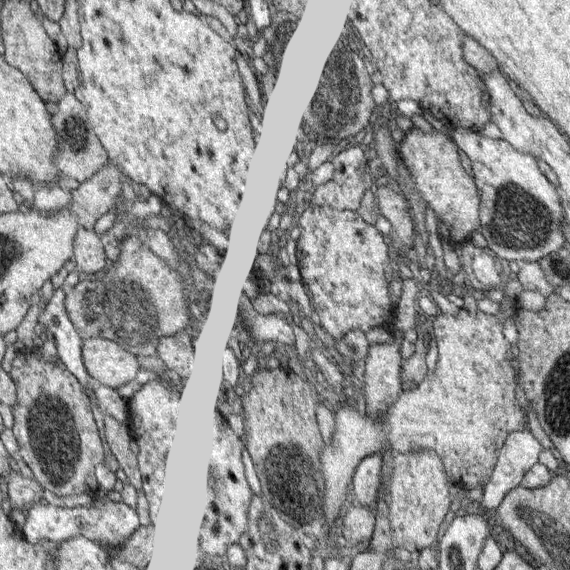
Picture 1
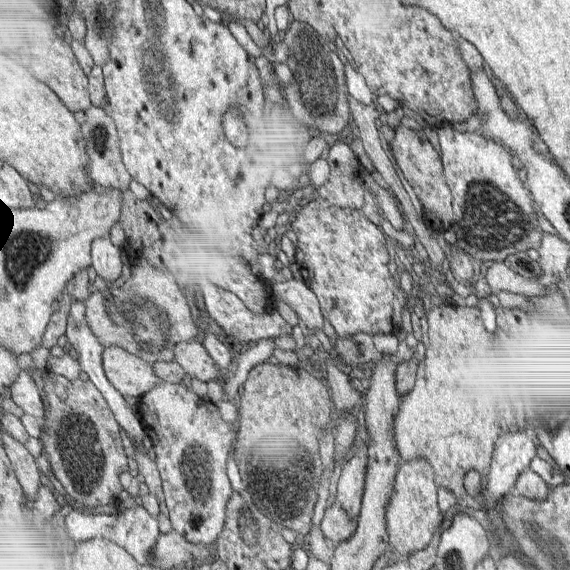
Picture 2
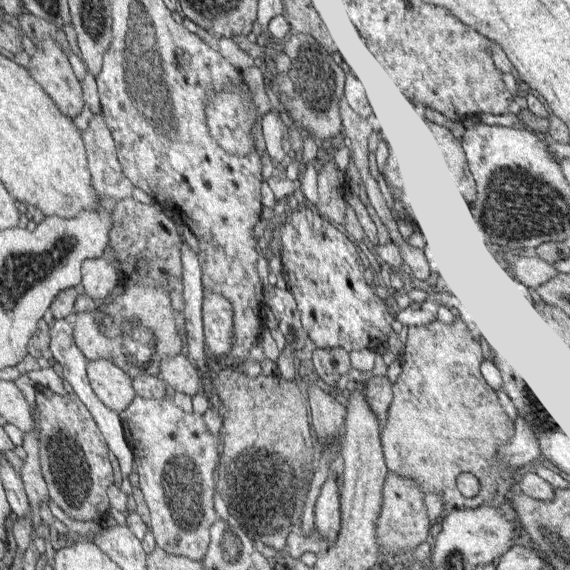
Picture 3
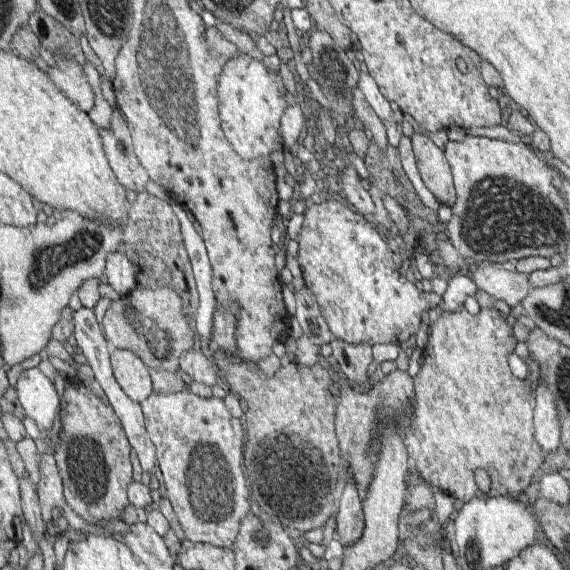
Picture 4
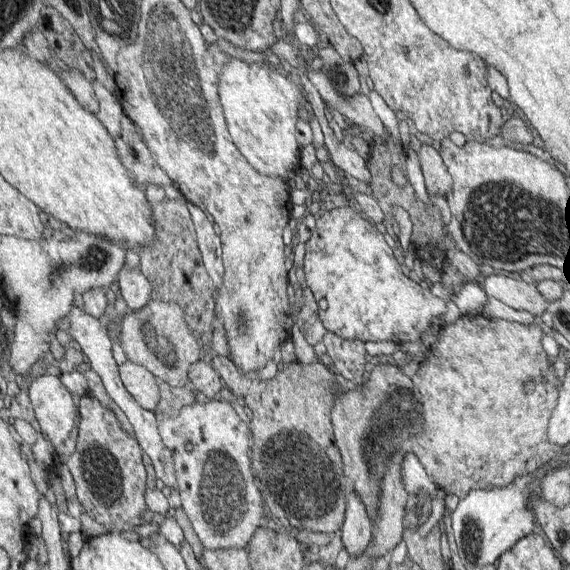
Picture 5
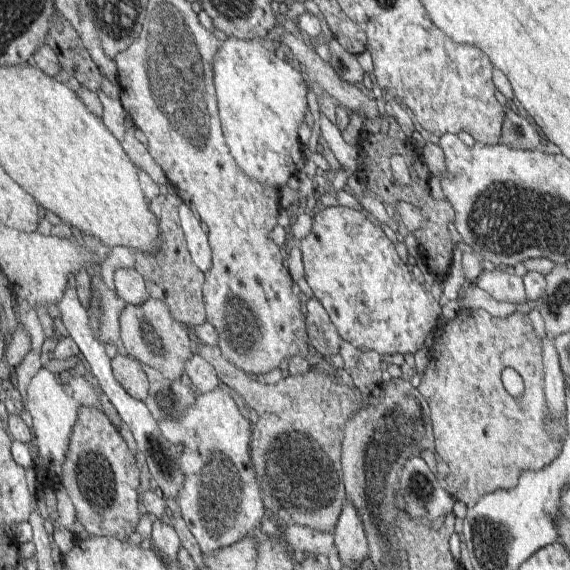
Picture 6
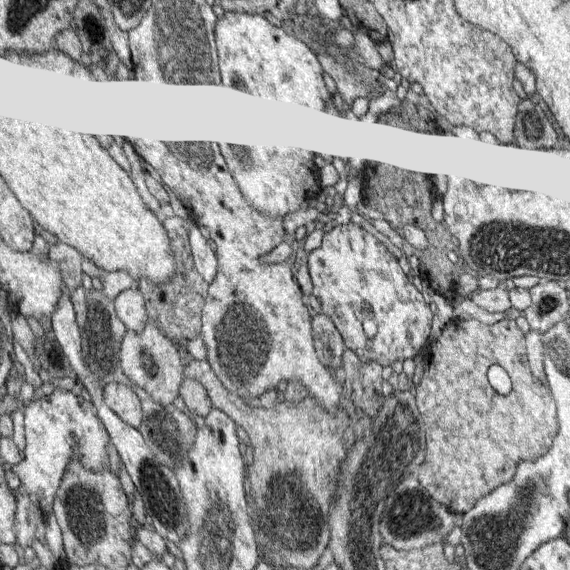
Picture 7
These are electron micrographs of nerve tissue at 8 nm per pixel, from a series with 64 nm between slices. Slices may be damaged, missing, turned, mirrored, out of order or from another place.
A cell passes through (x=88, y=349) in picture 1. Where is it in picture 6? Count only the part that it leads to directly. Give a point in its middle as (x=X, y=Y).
(x=130, y=372)

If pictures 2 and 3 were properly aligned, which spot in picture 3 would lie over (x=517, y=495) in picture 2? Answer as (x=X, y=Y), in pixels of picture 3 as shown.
(x=513, y=491)

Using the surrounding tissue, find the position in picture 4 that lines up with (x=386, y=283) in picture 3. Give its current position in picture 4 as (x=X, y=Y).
(x=410, y=270)

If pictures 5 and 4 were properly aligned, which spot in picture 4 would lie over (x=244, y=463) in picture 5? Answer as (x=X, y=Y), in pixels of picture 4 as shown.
(x=238, y=459)

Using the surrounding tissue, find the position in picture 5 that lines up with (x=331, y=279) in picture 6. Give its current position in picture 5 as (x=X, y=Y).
(x=328, y=276)

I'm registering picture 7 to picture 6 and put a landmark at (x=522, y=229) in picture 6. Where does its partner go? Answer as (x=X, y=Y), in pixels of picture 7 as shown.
(x=512, y=253)

